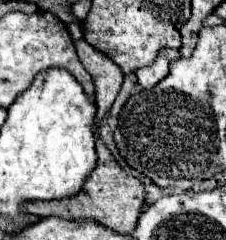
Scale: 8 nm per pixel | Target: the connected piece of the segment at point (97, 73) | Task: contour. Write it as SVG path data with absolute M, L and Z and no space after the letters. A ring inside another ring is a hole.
M84 38L76 40L76 52L80 56L80 62L88 70L88 74L94 80L94 92L96 92L96 104L98 104L98 120L102 120L104 112L112 106L122 80L124 72L110 60L106 54L94 50Z

